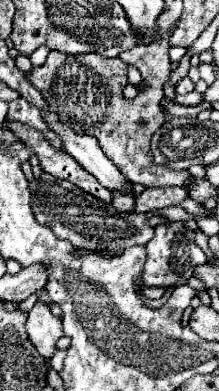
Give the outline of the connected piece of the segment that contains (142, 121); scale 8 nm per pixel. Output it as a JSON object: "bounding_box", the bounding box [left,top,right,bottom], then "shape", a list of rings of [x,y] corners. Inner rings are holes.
{"bounding_box":[26,33,190,187],"shape":[[[170,33],[164,37],[164,77],[150,77],[144,79],[146,87],[140,89],[140,93],[136,95],[136,99],[126,99],[122,95],[124,87],[128,85],[128,65],[122,59],[108,59],[104,55],[98,53],[84,53],[84,55],[64,55],[60,51],[50,51],[48,59],[44,65],[40,67],[32,67],[32,71],[26,73],[26,79],[42,93],[46,105],[50,111],[54,111],[60,121],[64,121],[64,125],[68,125],[70,129],[74,129],[76,133],[88,133],[92,137],[98,139],[102,151],[114,161],[114,165],[132,181],[132,183],[142,183],[146,187],[168,187],[168,185],[186,185],[190,173],[188,171],[174,171],[168,169],[166,165],[156,165],[150,153],[150,139],[156,133],[156,129],[160,129],[160,125],[164,123],[164,115],[160,111],[160,101],[162,101],[162,89],[164,83],[168,81],[168,73],[170,73],[170,59],[168,59],[168,37]]]}

